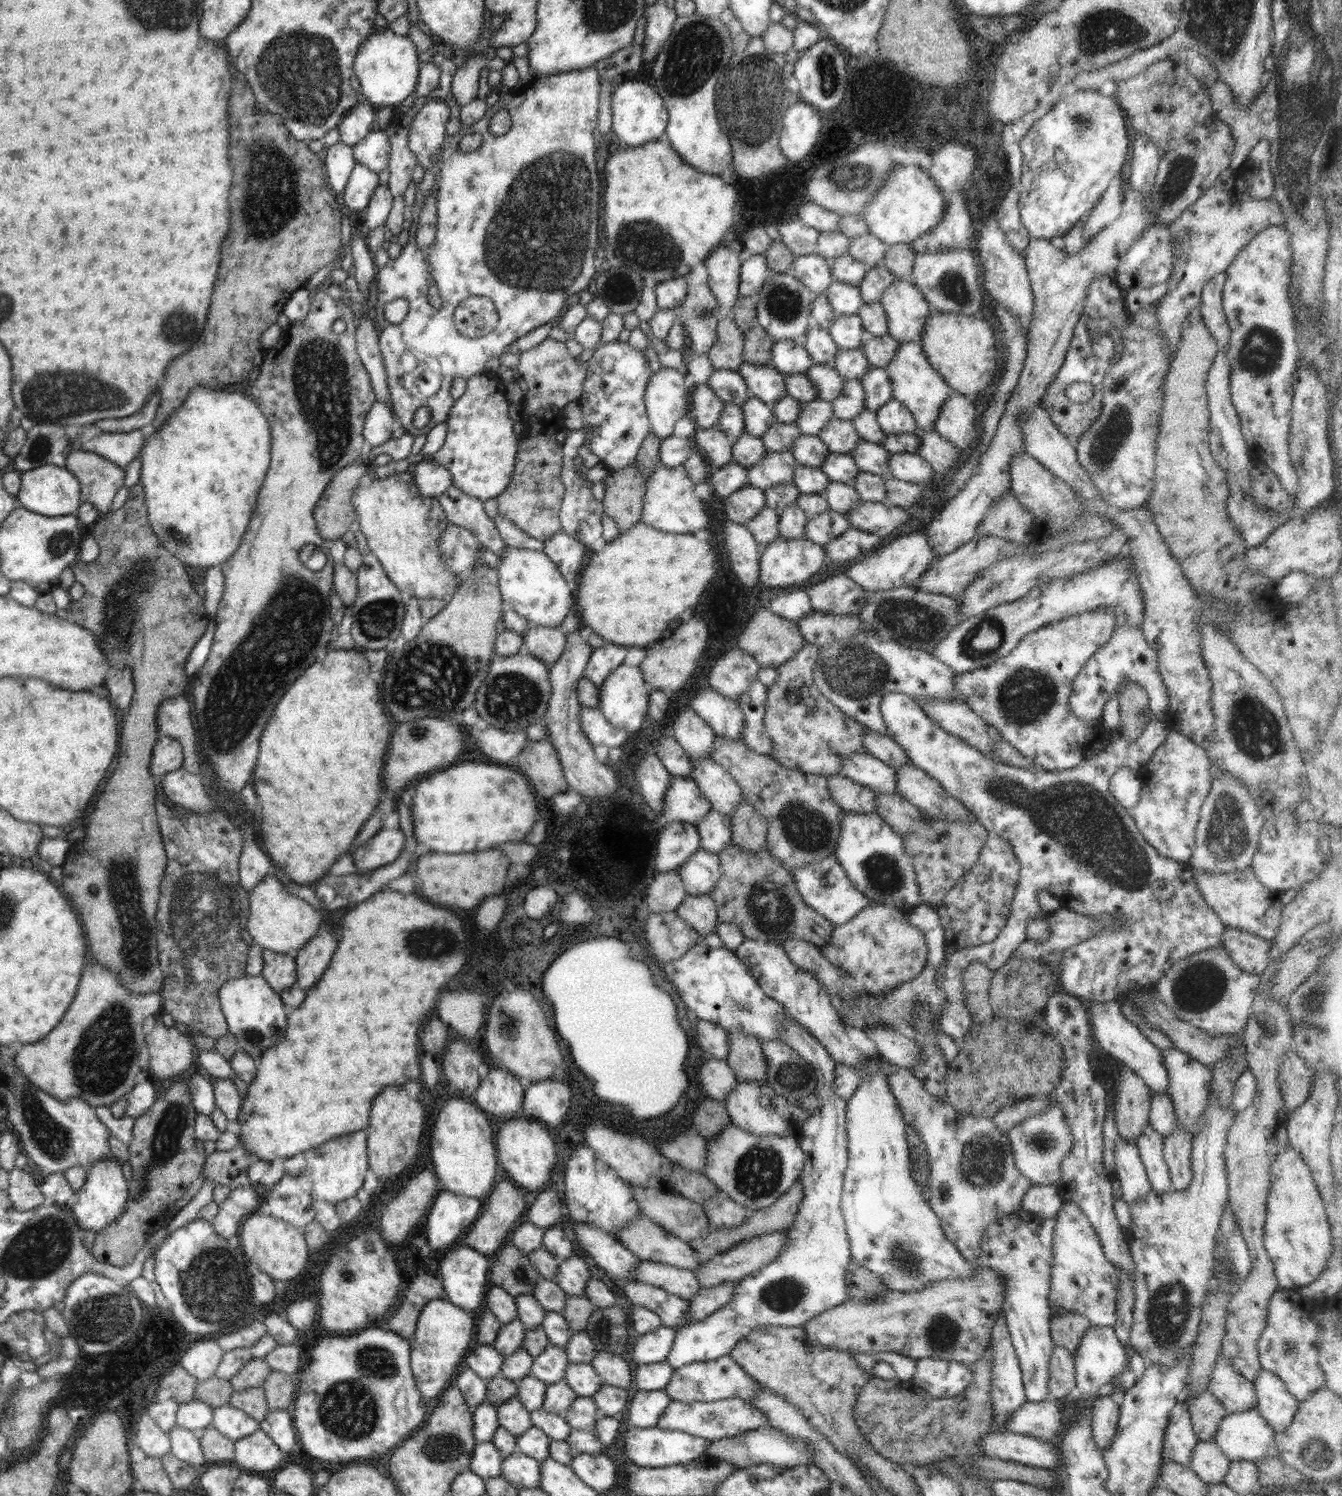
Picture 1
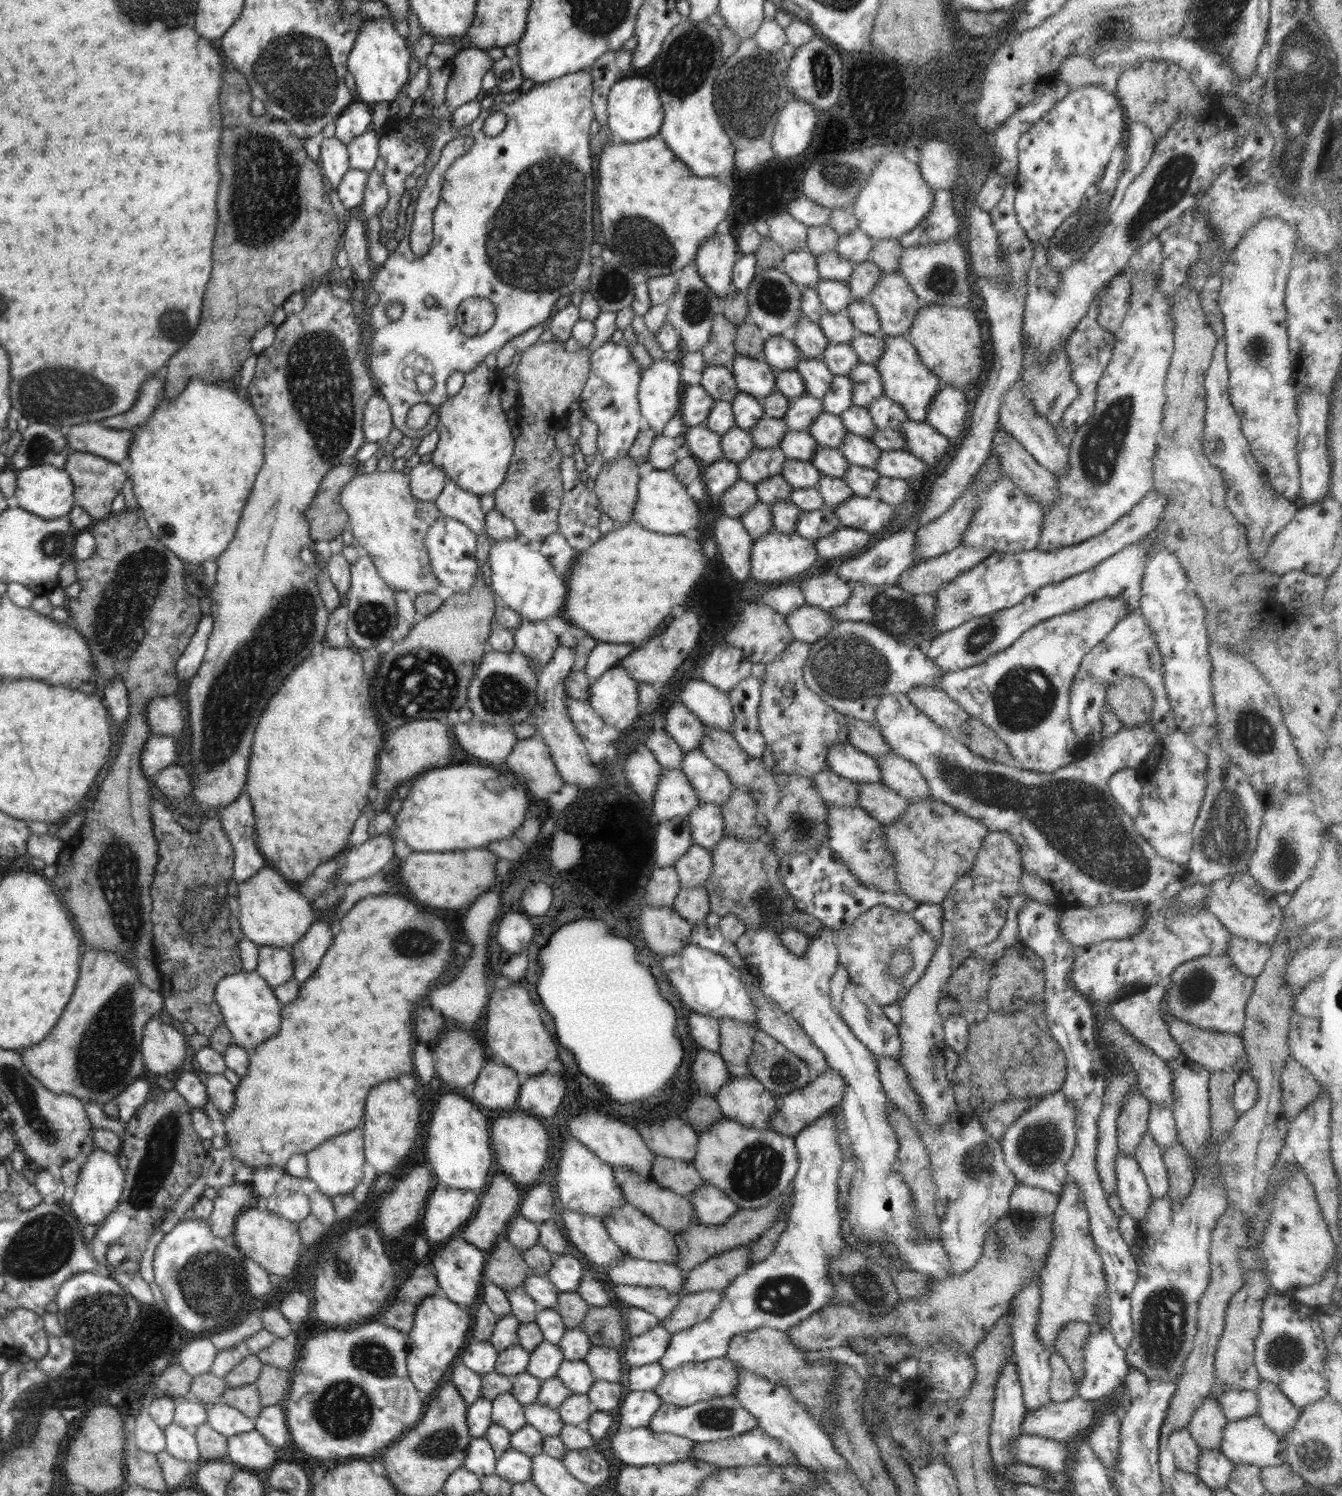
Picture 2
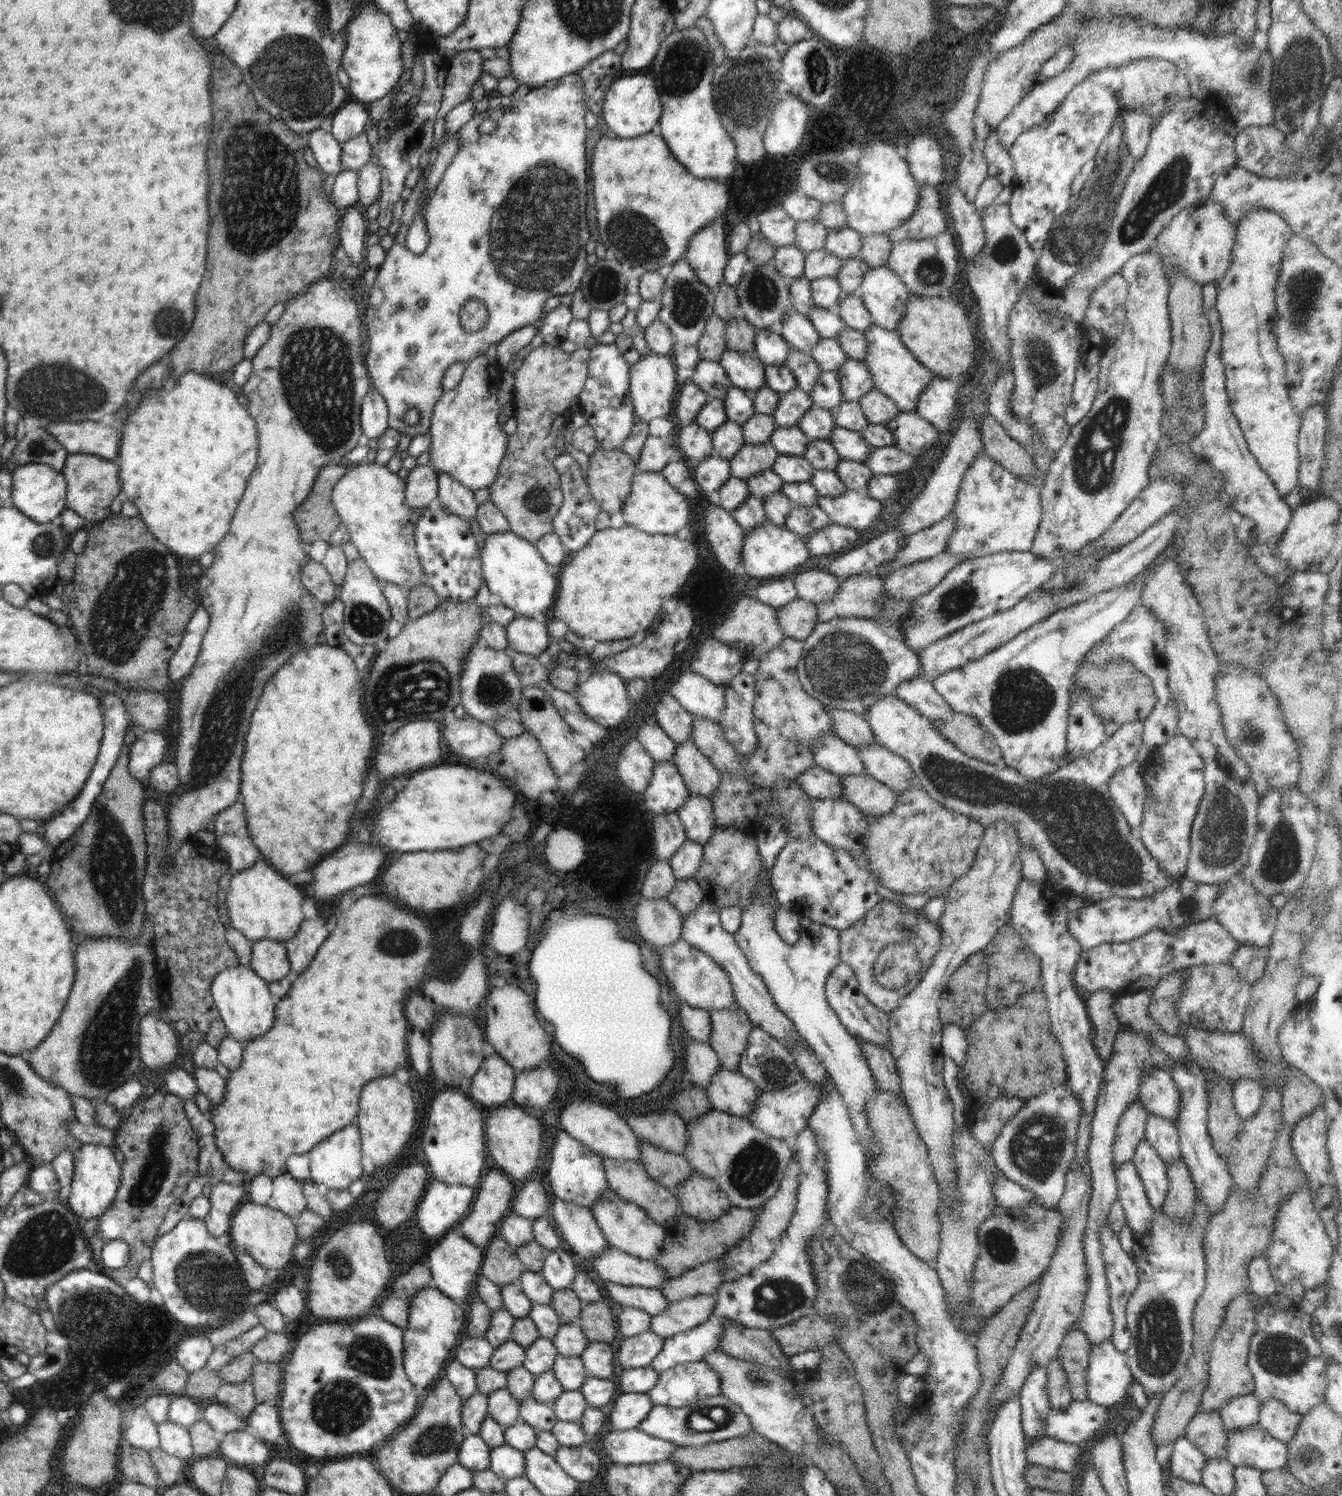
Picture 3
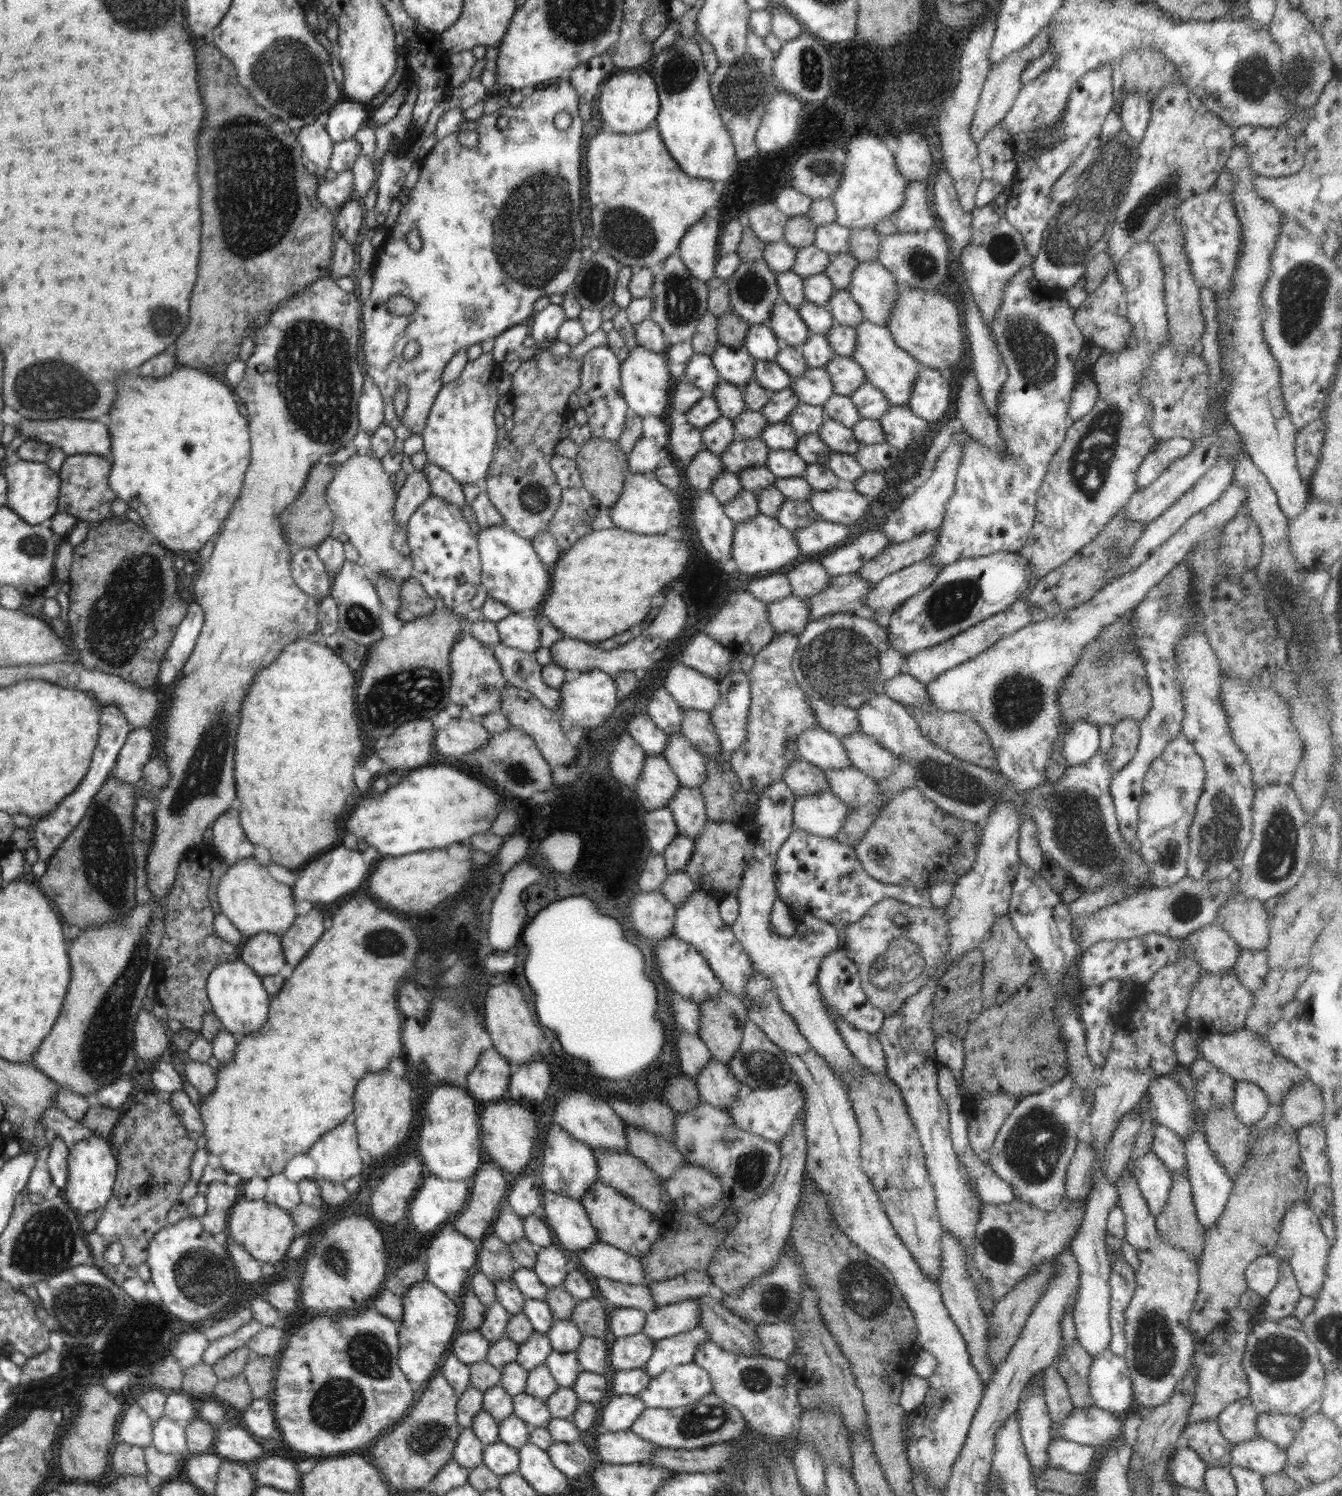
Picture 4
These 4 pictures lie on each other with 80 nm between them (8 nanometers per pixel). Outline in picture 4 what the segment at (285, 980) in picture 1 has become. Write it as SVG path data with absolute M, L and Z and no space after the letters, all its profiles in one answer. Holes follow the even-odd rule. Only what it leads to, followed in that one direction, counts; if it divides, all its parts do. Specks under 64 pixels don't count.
M272 933L247 937L239 958L261 977L278 974L285 965L280 937Z

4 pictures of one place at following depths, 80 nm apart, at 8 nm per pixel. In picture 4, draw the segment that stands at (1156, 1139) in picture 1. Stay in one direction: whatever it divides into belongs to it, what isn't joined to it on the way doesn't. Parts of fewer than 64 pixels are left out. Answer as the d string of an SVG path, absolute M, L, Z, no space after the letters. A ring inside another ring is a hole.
M1152 1153L1134 1161L1133 1174L1150 1212L1156 1217L1168 1201L1172 1189L1172 1175L1168 1168Z

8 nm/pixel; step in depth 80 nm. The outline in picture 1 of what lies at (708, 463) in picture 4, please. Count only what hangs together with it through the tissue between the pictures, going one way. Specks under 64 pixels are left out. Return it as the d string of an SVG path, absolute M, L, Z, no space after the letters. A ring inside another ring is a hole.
M728 463L710 474L708 483L717 498L726 498L731 492L750 485L747 468L738 463Z

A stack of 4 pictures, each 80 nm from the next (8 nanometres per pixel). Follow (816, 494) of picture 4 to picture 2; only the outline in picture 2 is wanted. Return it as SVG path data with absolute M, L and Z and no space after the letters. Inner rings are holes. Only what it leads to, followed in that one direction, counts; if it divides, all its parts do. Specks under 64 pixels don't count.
M852 495L848 500L831 508L844 527L867 533L880 533L894 516L894 506L875 497Z

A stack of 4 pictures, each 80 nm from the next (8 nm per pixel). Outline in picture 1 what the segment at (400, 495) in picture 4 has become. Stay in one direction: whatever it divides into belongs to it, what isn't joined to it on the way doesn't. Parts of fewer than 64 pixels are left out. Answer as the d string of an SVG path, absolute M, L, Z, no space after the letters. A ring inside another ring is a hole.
M432 461L416 463L412 475L422 496L438 498L449 486L453 485L451 472Z

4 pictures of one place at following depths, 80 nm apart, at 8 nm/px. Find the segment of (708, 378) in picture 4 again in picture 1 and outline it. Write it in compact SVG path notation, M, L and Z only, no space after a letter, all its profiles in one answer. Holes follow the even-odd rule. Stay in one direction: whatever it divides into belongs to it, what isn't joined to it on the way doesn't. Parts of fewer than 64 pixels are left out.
M714 369L707 380L707 385L724 403L742 406L748 397L754 397L749 392L742 375L736 371Z

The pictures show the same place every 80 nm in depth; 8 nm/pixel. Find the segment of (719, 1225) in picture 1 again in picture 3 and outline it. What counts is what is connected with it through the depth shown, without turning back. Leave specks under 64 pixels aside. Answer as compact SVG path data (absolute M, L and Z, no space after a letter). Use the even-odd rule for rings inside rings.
M694 1171L687 1181L671 1190L674 1197L678 1197L684 1214L699 1221L714 1221L732 1206L711 1178Z

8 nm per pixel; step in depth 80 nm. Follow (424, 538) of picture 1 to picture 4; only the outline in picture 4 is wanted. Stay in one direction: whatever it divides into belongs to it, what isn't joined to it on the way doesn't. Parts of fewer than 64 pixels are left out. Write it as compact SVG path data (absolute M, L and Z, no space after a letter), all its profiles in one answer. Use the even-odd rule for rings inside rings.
M355 453L342 464L337 464L331 483L326 487L326 502L342 528L348 540L359 552L360 564L369 566L374 572L385 574L392 578L395 574L403 581L412 577L414 565L410 558L410 547L407 543L407 525L394 520L394 503L398 490L394 489L394 481L390 481L390 474L382 468L381 462L372 454Z

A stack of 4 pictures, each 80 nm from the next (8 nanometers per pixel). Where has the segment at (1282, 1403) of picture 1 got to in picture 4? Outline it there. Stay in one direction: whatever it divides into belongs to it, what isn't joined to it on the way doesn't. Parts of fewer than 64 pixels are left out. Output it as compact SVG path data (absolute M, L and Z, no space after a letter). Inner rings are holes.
M1260 1414L1257 1420L1257 1432L1276 1446L1286 1449L1294 1435L1302 1428L1303 1419L1290 1414Z

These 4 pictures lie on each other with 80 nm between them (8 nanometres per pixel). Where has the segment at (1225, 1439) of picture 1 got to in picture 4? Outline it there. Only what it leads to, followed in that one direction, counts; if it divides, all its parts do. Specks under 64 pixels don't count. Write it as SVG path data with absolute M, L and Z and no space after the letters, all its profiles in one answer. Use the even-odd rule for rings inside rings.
M1260 1434L1232 1445L1229 1455L1231 1456L1231 1466L1253 1470L1263 1477L1280 1473L1286 1468L1285 1449L1276 1446Z

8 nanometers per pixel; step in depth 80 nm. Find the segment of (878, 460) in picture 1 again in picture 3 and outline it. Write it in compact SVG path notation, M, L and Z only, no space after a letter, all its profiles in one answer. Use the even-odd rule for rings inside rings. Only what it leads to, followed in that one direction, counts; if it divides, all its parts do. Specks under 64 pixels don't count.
M838 425L833 428L830 443L842 459L855 460L864 464L870 452L872 452L872 445L868 445L868 442L865 441L865 438L862 438L859 432Z

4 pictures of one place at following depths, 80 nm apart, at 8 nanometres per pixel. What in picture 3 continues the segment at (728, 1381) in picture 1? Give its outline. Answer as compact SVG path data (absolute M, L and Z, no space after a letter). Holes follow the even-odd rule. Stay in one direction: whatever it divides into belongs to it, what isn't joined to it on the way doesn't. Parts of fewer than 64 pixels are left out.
M702 1360L659 1373L658 1382L647 1393L653 1406L682 1408L698 1399L718 1395L720 1387L719 1376Z

